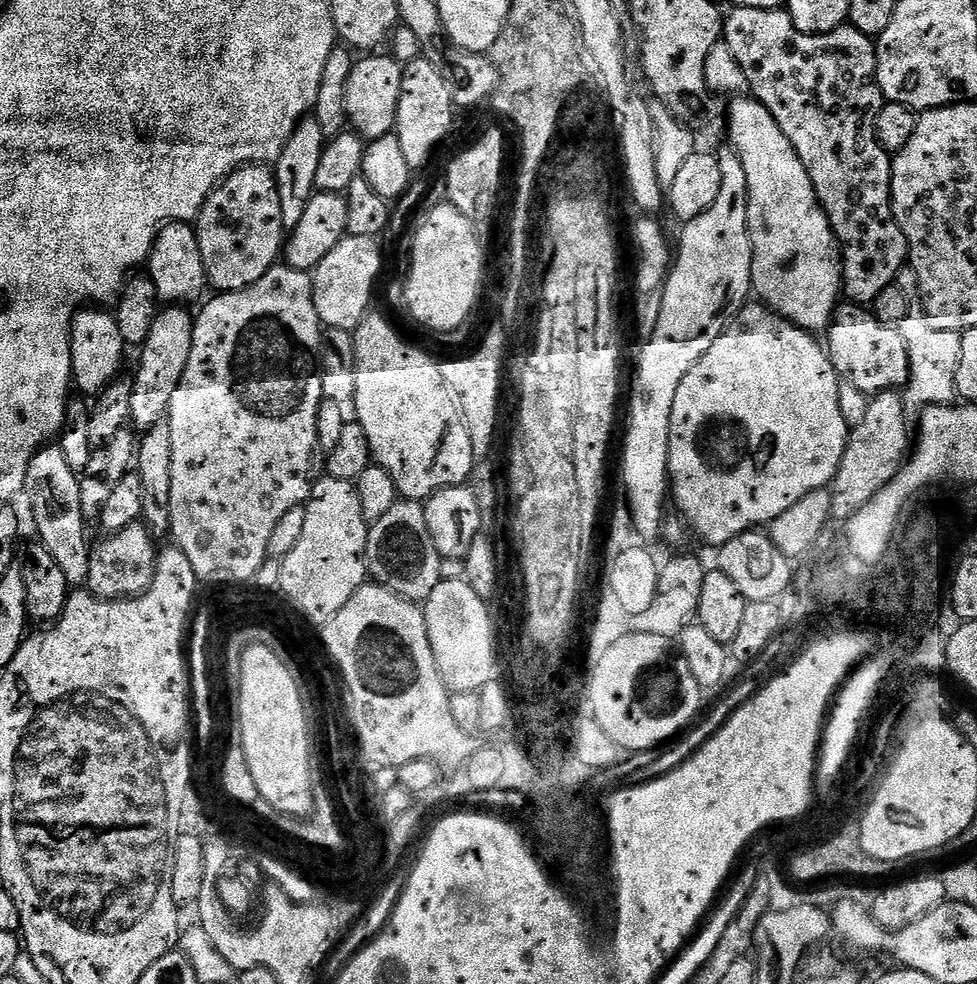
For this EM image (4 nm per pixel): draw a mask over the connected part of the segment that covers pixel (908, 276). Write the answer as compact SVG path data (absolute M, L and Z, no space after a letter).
M911 266L900 269L896 275L895 287L906 294L908 309L906 318L898 325L902 334L902 342L906 342L906 354L910 354L910 374L903 389L904 409L910 418L918 418L932 406L950 404L957 399L956 394L956 362L960 351L961 333L934 330L930 326L930 318L926 318L924 307L920 301L918 278Z

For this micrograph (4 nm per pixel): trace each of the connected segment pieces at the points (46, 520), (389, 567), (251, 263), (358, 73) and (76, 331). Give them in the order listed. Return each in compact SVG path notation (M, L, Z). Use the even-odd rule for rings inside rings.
M48 444L36 452L27 470L25 484L34 512L39 541L48 549L58 566L66 573L69 587L80 588L89 576L91 545L86 538L88 521L82 514L82 494L79 473L68 465L61 445Z
M397 500L395 506L383 518L371 521L368 530L368 570L371 579L383 588L413 602L430 598L434 586L440 584L438 546L430 538L430 526L426 526L426 510L419 500Z
M246 164L236 168L206 198L197 214L194 227L198 234L198 250L202 250L202 266L206 270L207 287L213 293L237 292L254 286L271 270L277 267L286 248L286 229L282 222L282 198L278 198L276 173L263 164Z
M380 54L365 55L368 56L365 60L357 59L350 70L350 82L346 82L348 123L351 131L365 142L393 135L402 94L404 70L400 61L391 54L376 55Z
M85 306L79 309L72 318L70 330L70 366L75 391L80 391L77 393L88 398L99 396L102 390L106 390L106 386L113 384L121 375L124 351L126 345L111 311L100 306Z

